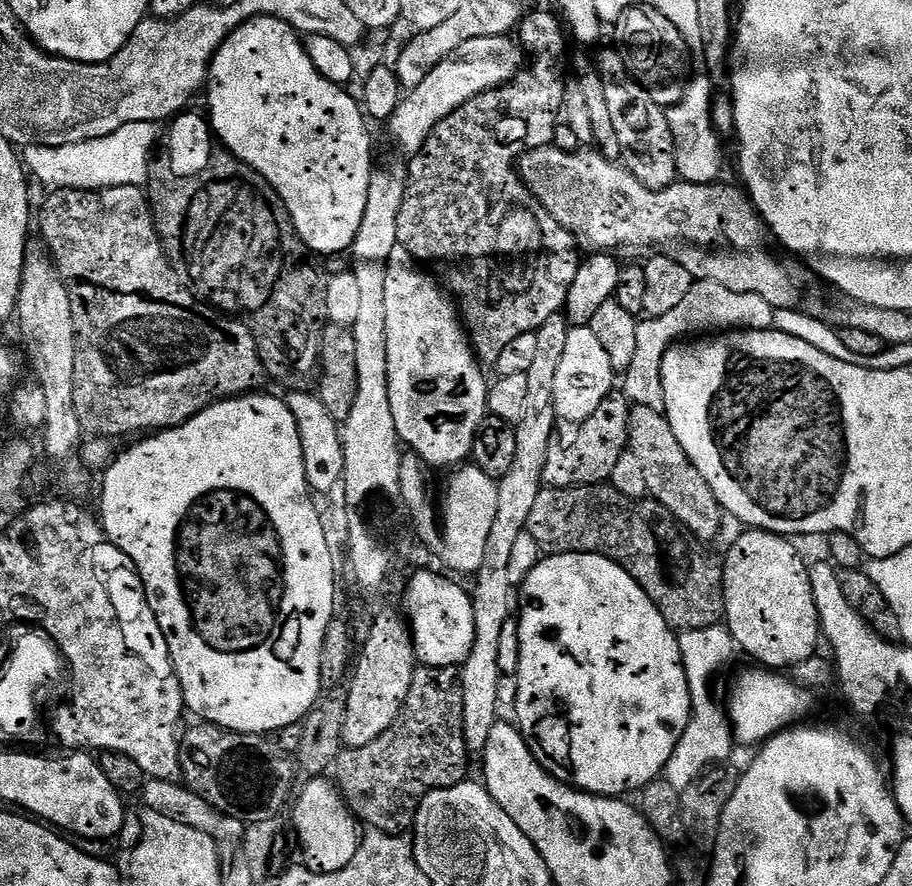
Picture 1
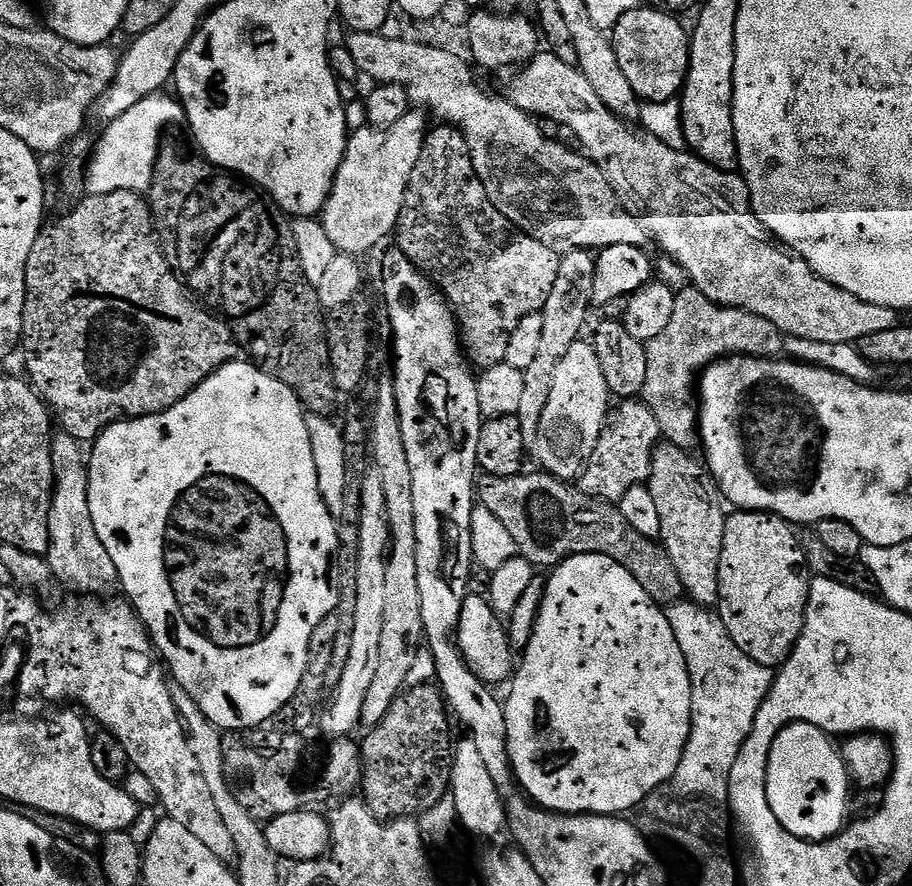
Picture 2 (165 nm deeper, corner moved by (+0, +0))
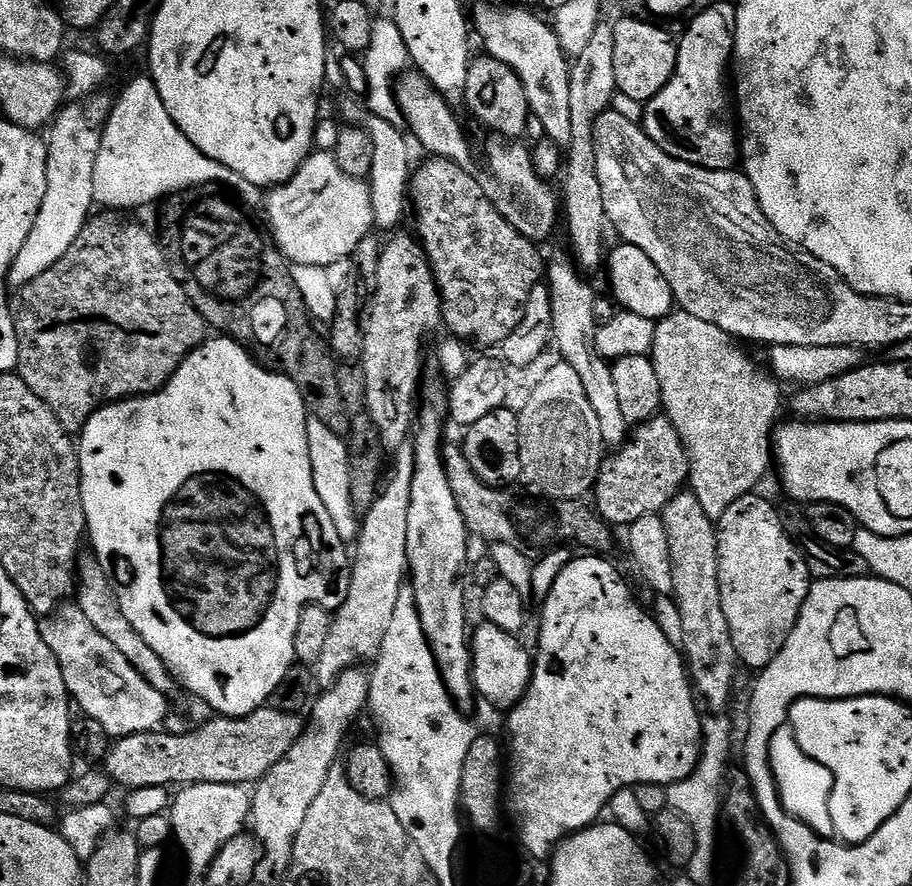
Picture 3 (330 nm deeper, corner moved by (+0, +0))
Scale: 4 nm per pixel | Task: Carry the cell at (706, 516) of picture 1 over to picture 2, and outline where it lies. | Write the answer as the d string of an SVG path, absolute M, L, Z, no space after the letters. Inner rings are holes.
M667 442L657 444L646 486L654 498L658 519L662 522L659 543L663 544L670 562L674 562L678 578L682 578L684 596L693 604L711 609L720 602L718 566L722 558L726 511L722 493L716 487L712 473L692 455L689 449Z

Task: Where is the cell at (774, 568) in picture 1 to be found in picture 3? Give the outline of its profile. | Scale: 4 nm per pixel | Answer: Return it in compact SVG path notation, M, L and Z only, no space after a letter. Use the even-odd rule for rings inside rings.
M760 495L738 498L738 502L734 502L734 506L726 510L726 514L722 514L716 530L722 610L726 613L726 622L730 626L730 638L734 638L737 661L743 667L745 664L753 670L765 668L770 666L770 662L774 662L778 650L782 650L786 638L790 638L814 583L812 575L806 570L806 562L802 562L802 554L798 554L794 542L782 526L777 505L772 505L766 497Z

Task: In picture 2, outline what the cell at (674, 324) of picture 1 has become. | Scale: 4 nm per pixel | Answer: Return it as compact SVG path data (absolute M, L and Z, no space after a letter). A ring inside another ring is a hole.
M685 288L677 291L674 314L666 330L646 346L646 386L642 399L650 414L658 418L661 437L674 446L692 450L700 444L696 387L704 369L725 356L779 357L785 335L774 322L766 322L766 318L758 318L758 314L715 304L697 288Z

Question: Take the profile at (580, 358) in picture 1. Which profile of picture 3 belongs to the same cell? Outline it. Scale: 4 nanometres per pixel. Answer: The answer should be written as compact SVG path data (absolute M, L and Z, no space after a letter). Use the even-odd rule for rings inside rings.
M560 360L550 367L518 415L523 483L528 483L533 493L550 500L580 500L587 492L589 495L604 465L606 445L574 366Z

